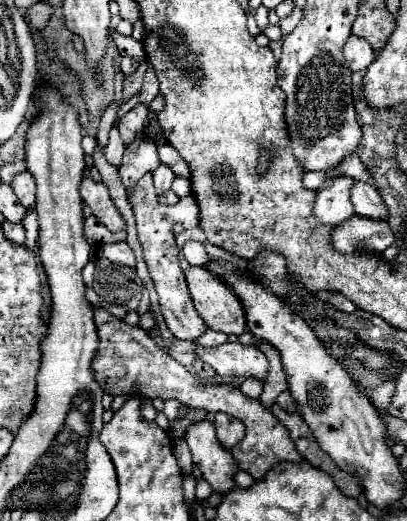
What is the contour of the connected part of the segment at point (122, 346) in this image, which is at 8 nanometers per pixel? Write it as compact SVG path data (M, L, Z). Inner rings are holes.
M94 308L94 320L98 326L100 350L92 366L94 376L106 394L110 396L134 394L148 400L174 398L188 408L200 408L206 412L226 412L230 416L236 416L246 426L246 436L230 452L234 452L234 458L240 464L240 468L248 472L256 482L264 480L264 474L268 474L280 462L302 462L302 456L298 454L294 442L290 440L288 430L258 400L244 396L232 384L202 384L198 376L190 374L168 352L156 346L146 330L128 326L126 322L112 316L104 308Z

